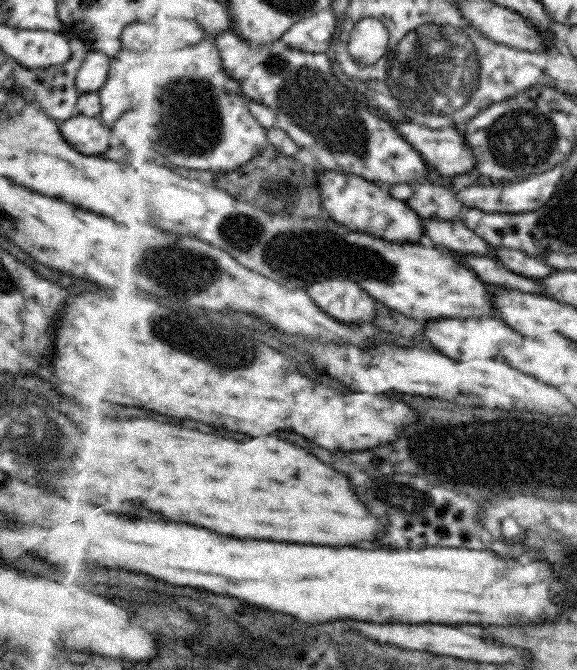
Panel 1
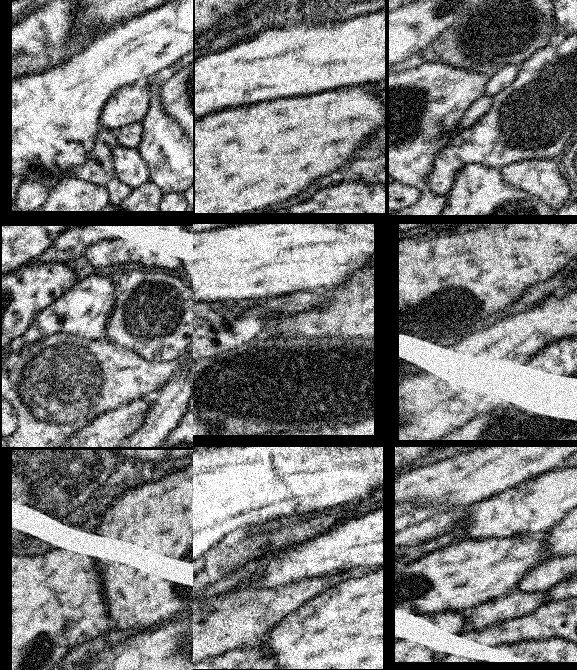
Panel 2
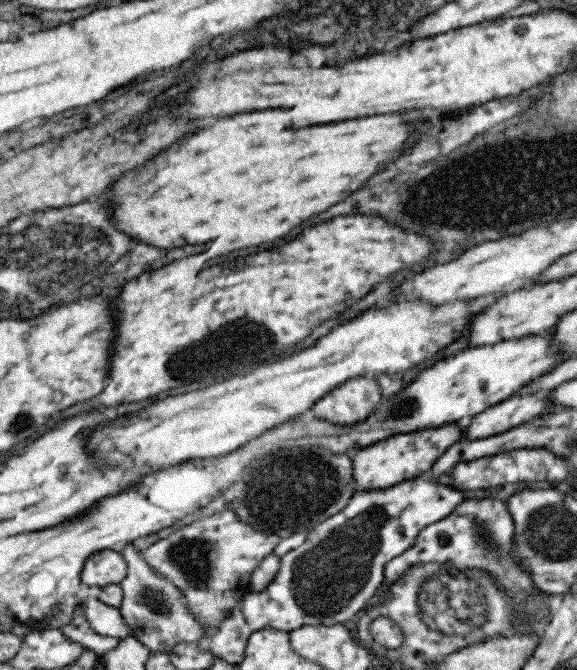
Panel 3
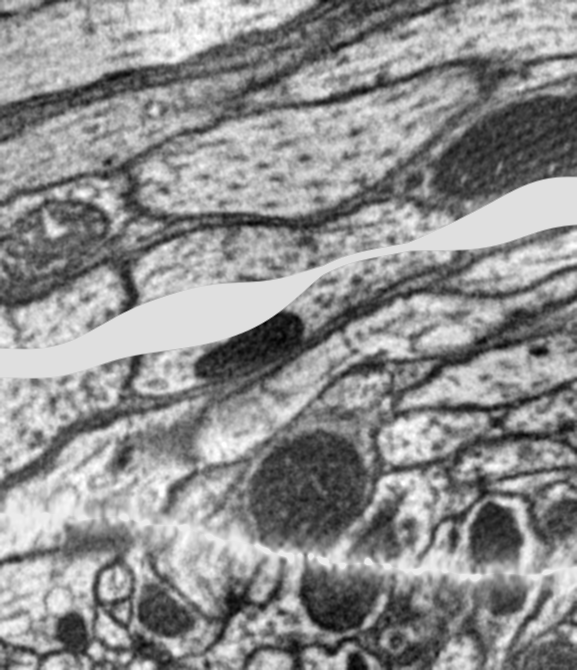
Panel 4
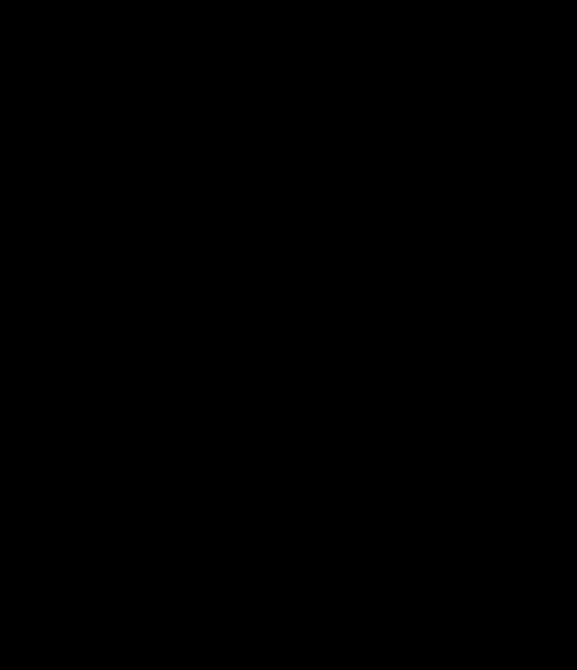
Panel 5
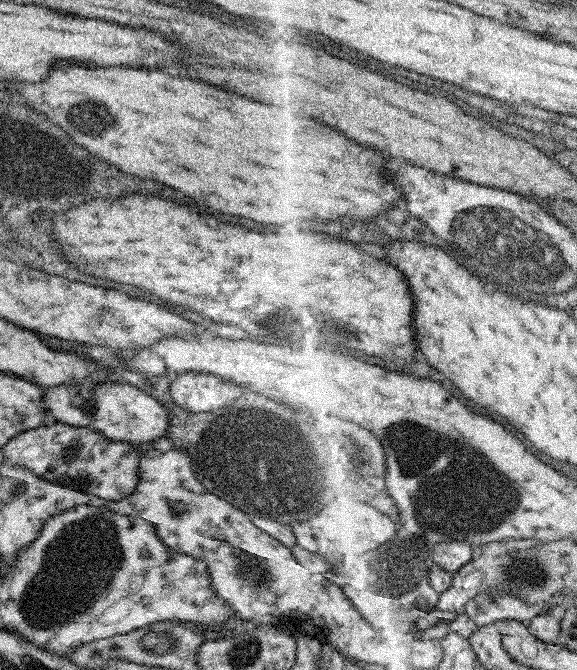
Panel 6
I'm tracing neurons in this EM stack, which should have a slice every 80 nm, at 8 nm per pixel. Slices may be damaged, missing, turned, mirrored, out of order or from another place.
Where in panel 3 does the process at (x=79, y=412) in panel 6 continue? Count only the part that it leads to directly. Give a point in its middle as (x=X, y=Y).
(x=405, y=456)

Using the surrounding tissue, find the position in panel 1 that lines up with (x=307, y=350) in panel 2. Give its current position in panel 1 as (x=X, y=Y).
(x=537, y=495)

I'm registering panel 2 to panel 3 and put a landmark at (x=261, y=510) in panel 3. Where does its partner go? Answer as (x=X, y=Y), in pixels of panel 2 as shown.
(x=467, y=52)

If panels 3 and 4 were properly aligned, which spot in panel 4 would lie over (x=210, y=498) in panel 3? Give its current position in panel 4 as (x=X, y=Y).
(x=221, y=504)

